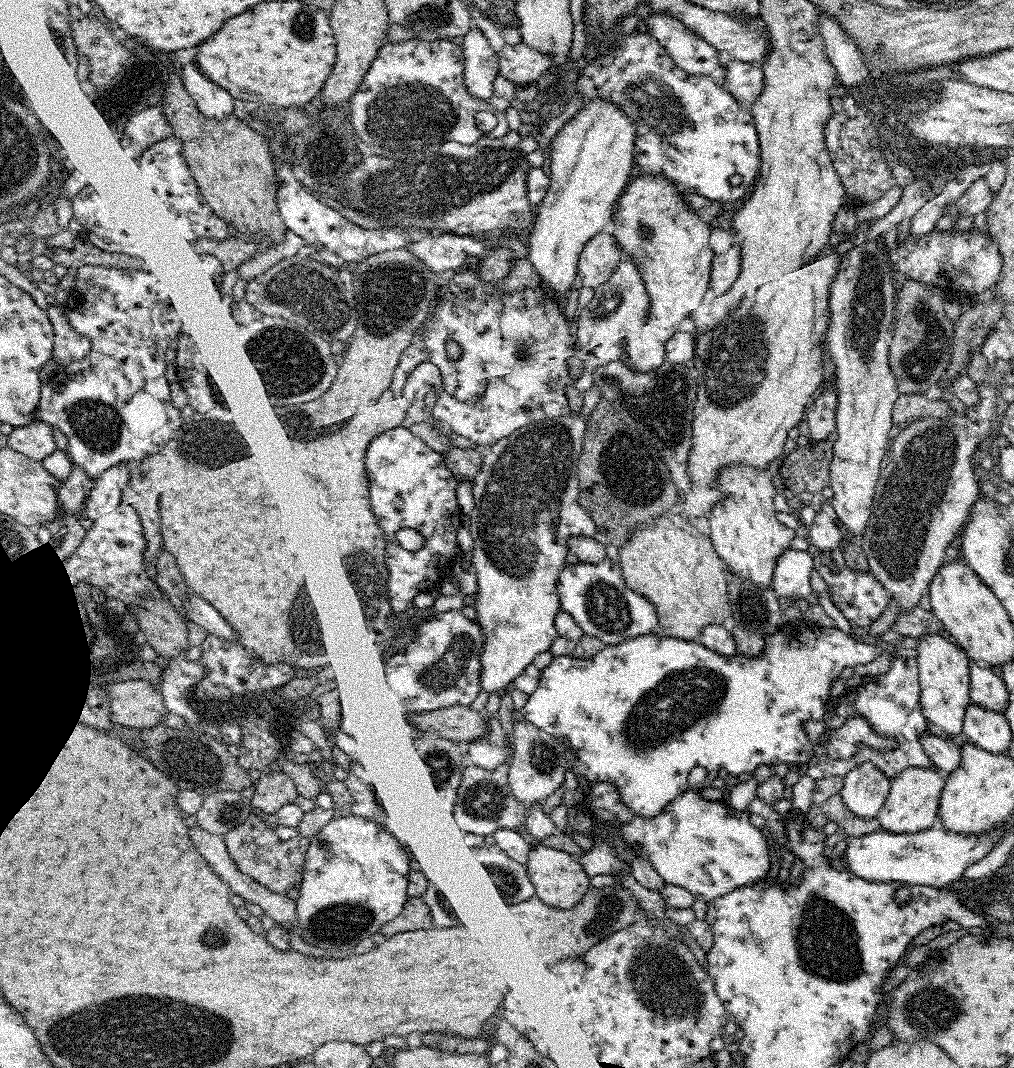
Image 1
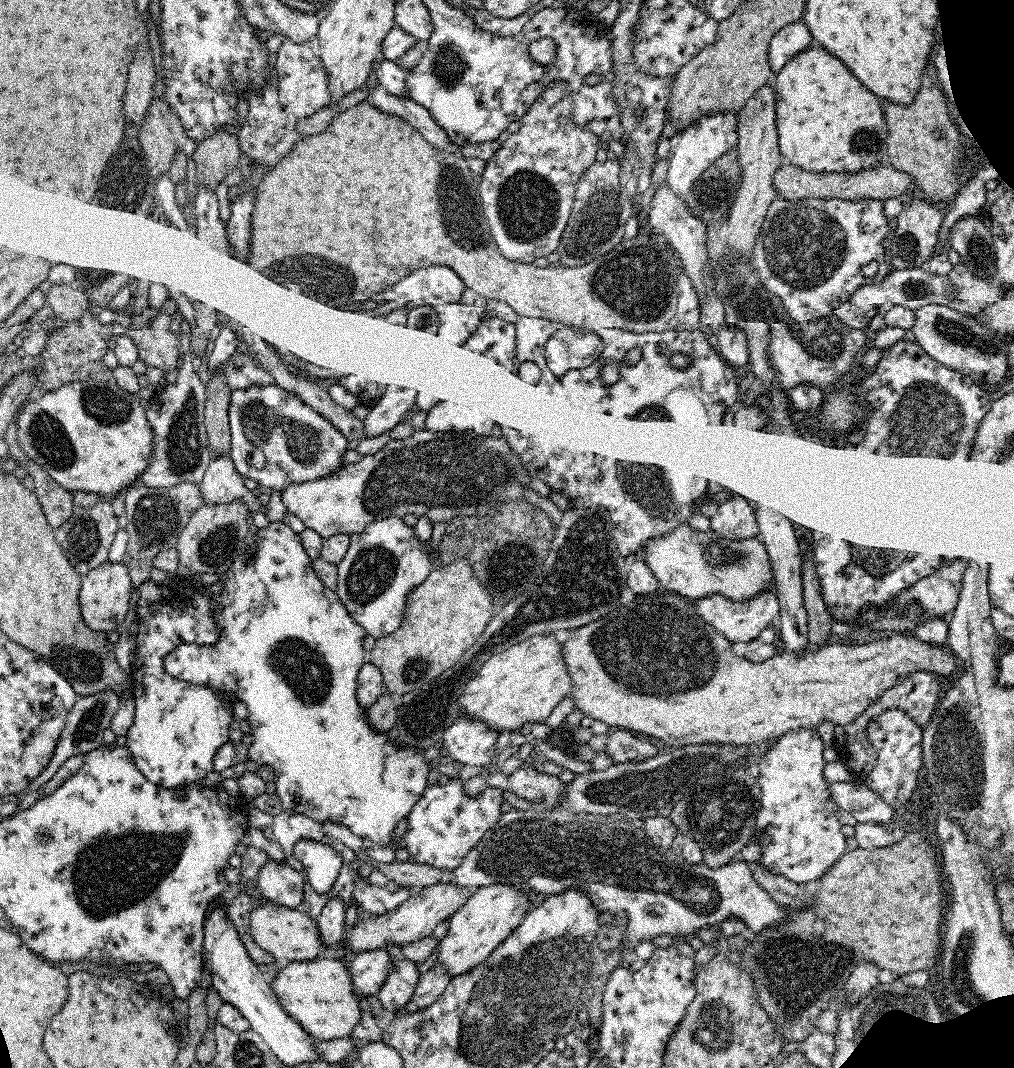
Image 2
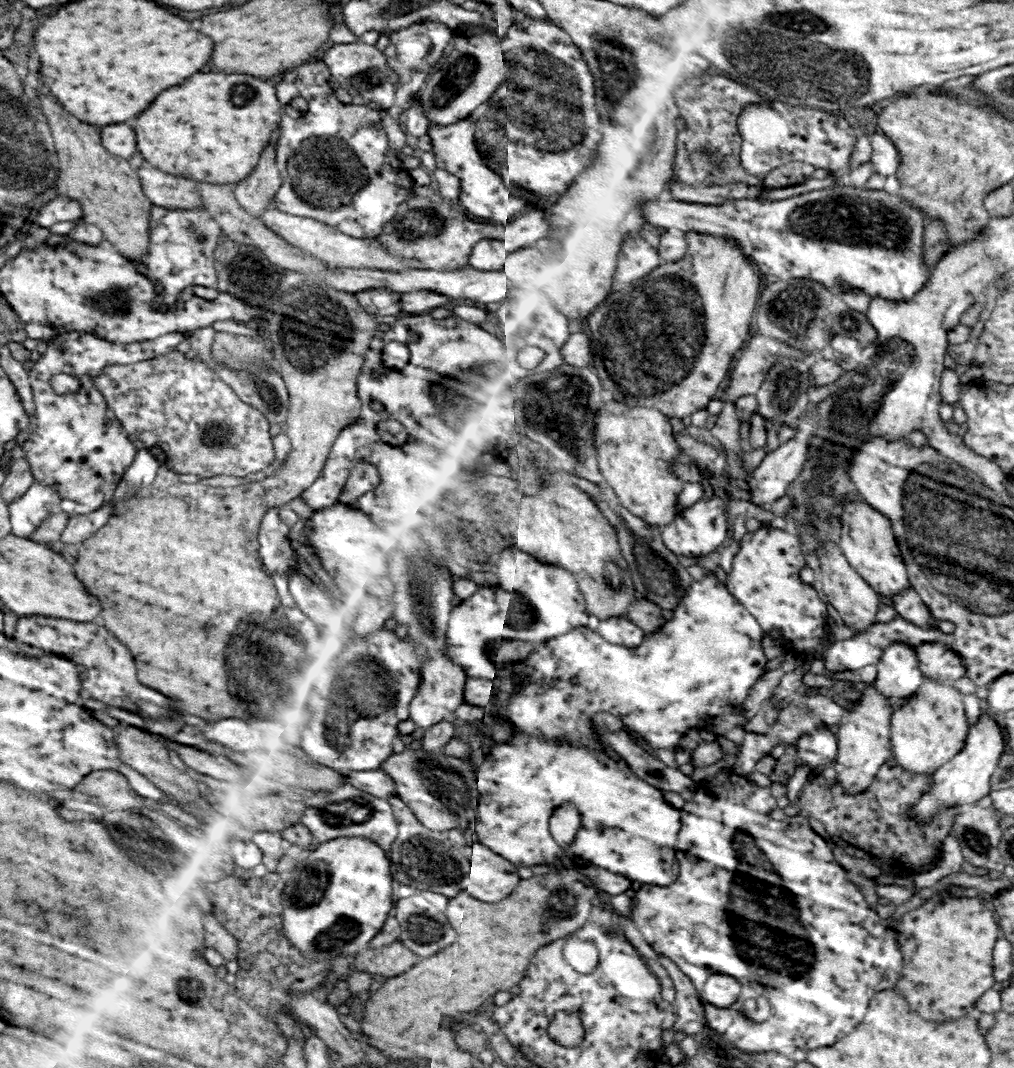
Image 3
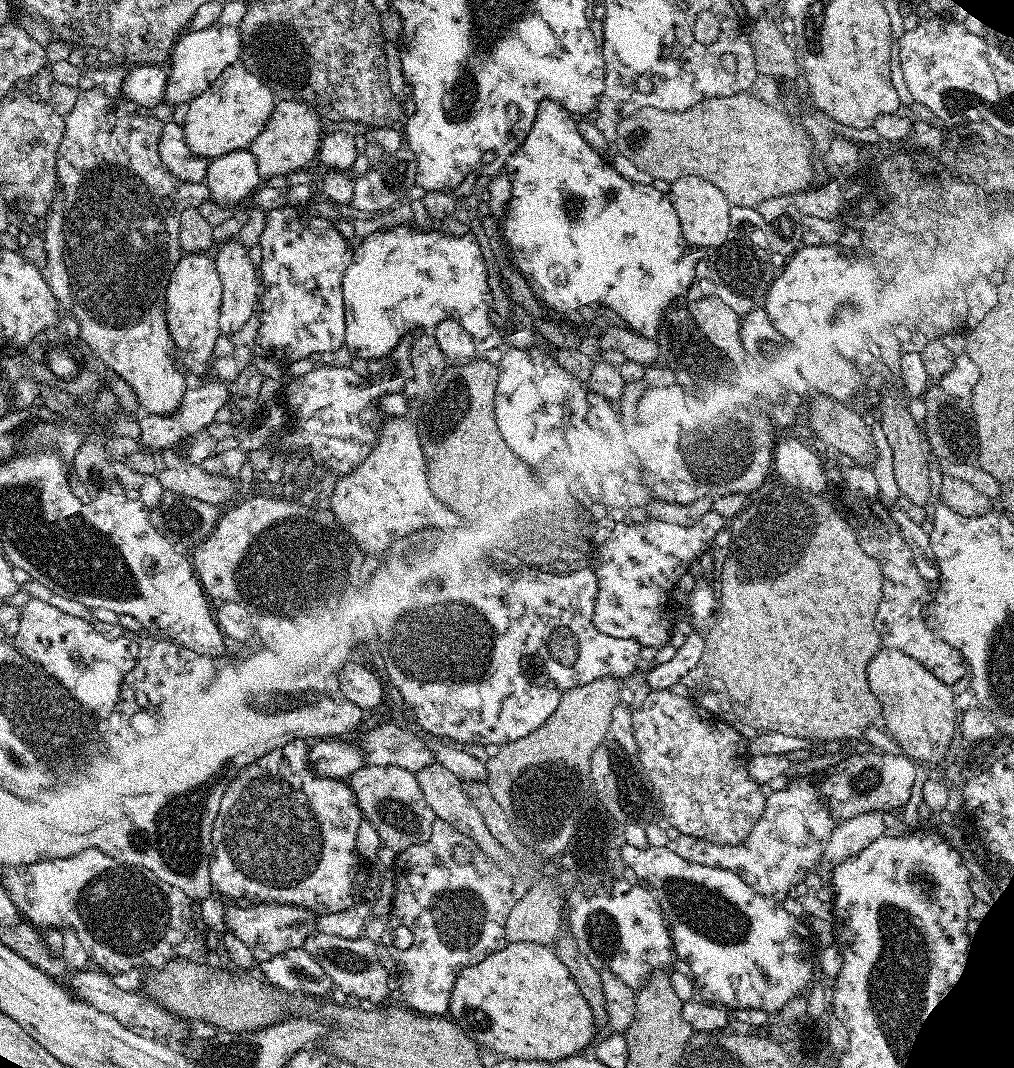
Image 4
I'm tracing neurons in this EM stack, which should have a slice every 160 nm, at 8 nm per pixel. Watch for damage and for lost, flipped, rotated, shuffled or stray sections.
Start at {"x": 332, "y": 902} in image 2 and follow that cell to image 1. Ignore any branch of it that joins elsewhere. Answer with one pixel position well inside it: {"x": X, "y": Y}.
{"x": 943, "y": 755}

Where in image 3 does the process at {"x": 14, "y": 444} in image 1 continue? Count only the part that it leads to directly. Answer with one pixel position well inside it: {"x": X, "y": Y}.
{"x": 21, "y": 477}

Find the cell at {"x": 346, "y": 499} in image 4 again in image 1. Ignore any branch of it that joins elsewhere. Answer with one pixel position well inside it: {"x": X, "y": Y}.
{"x": 746, "y": 536}

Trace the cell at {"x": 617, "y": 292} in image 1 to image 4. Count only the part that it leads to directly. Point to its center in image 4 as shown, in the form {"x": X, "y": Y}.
{"x": 159, "y": 814}

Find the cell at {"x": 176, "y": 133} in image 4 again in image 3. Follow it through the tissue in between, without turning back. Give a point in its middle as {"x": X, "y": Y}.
{"x": 937, "y": 660}

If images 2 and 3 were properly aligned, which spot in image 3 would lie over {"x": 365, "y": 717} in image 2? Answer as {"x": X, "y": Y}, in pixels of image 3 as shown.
{"x": 655, "y": 644}

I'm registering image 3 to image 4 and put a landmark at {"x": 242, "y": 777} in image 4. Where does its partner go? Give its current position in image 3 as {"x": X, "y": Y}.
{"x": 588, "y": 128}

